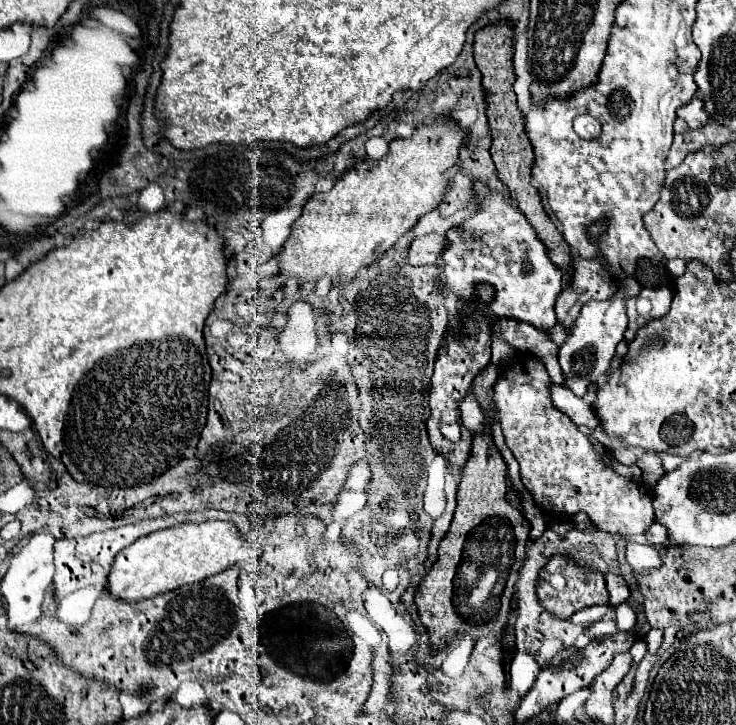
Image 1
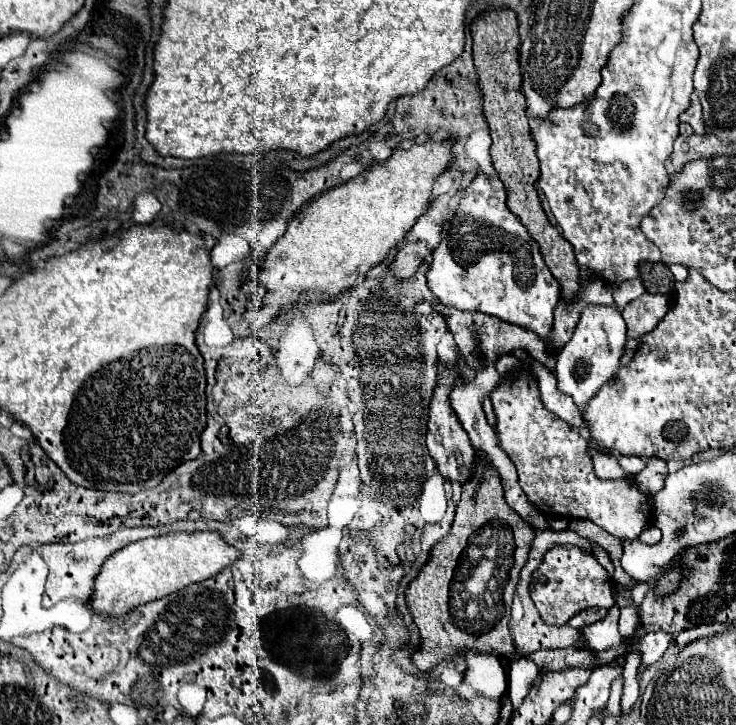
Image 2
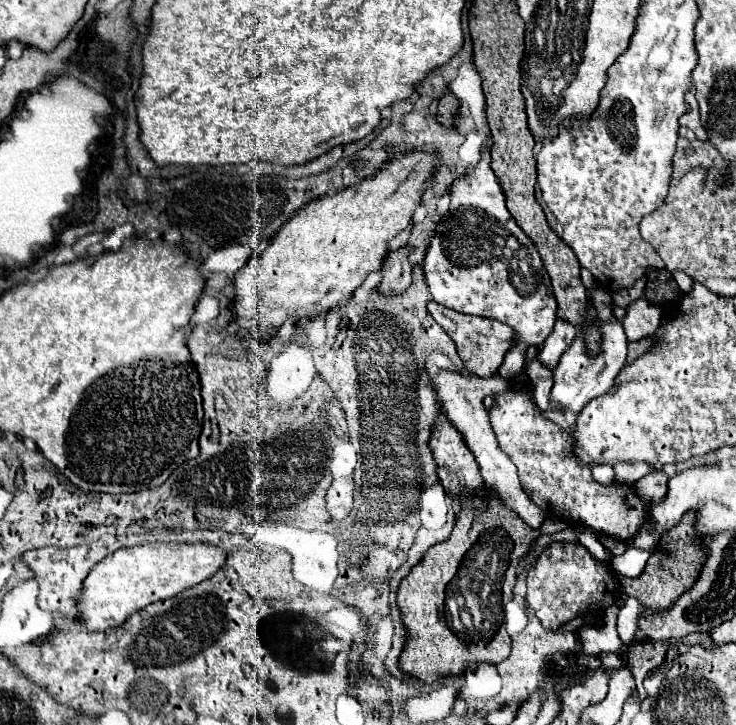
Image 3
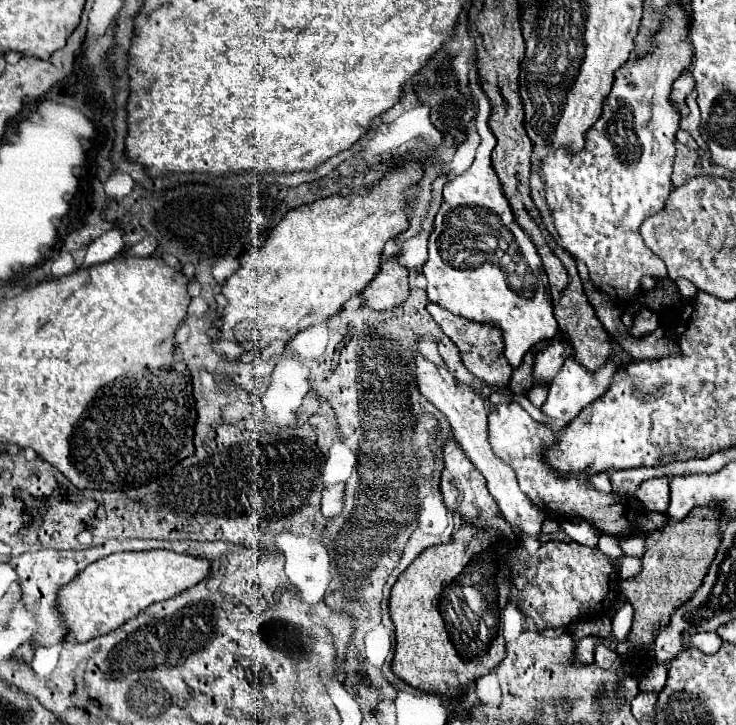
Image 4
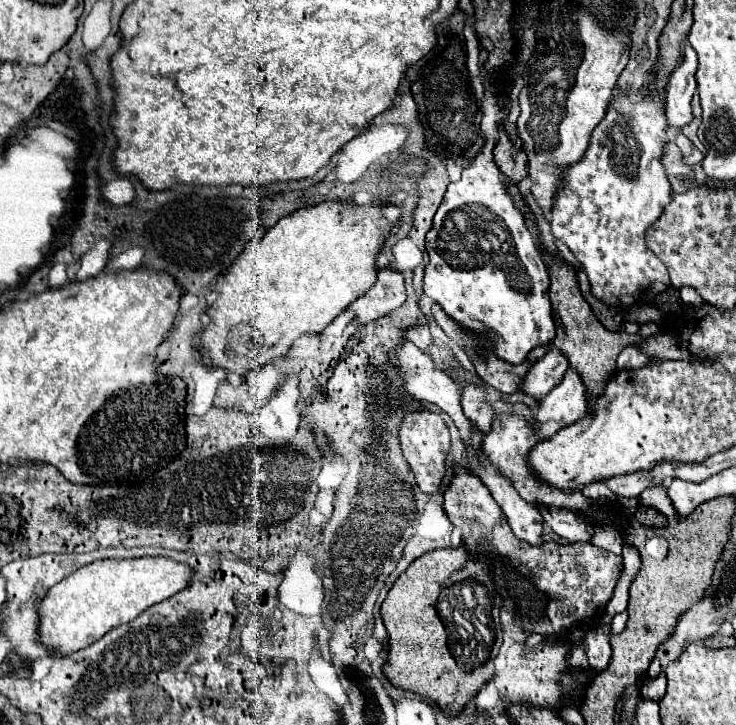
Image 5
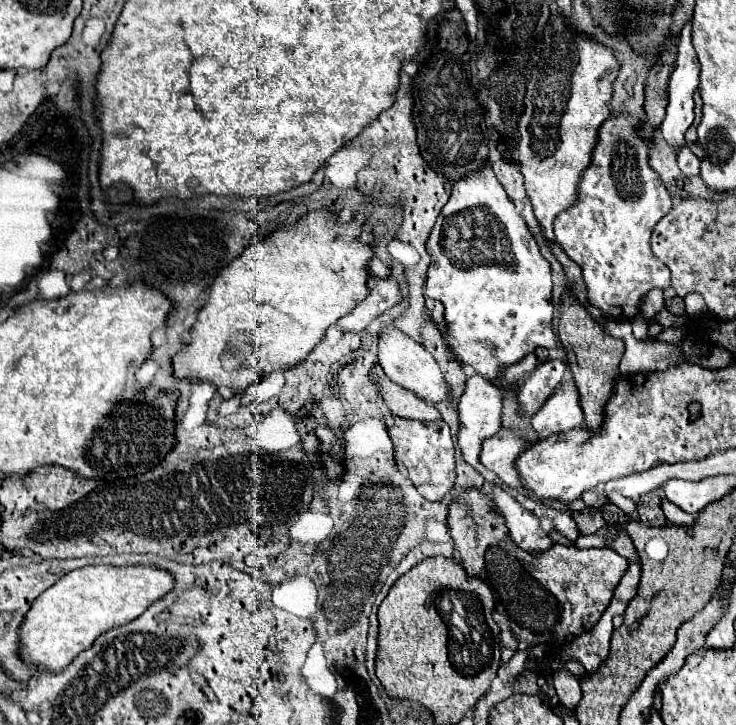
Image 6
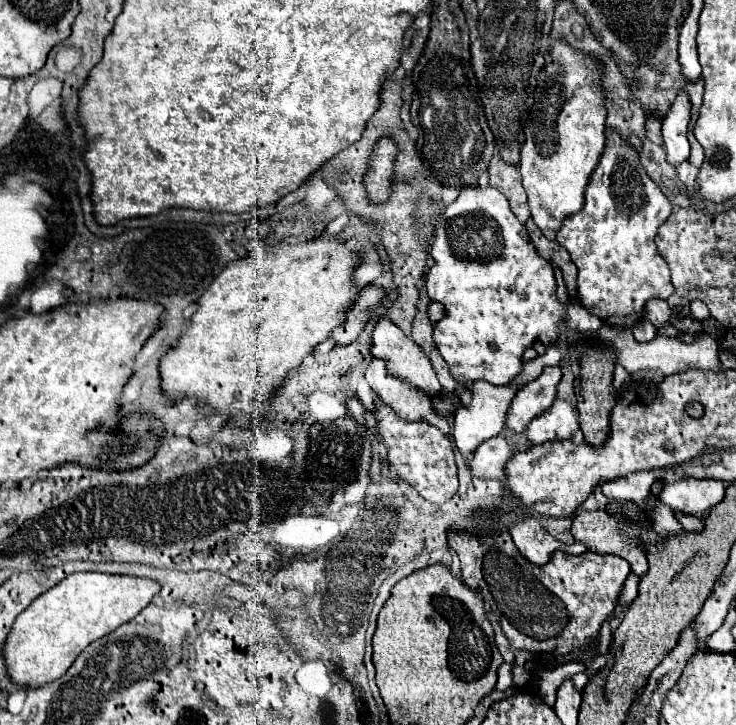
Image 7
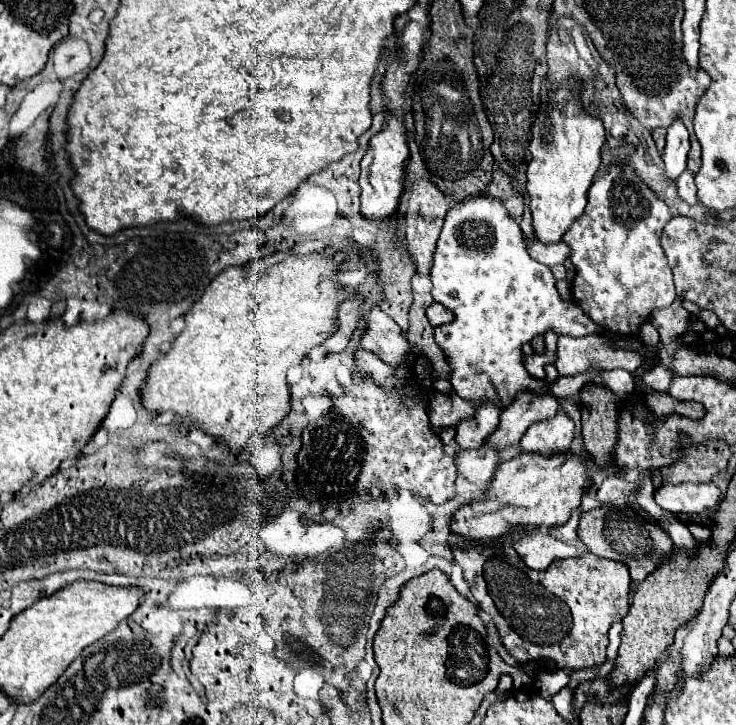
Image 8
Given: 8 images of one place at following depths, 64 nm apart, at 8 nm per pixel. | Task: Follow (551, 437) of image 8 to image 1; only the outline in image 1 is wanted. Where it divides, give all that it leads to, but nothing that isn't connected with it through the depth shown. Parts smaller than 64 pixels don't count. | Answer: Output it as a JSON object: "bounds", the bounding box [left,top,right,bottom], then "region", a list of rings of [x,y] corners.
{"bounds":[558,290,628,398],"region":[[[618,290],[610,300],[604,302],[588,302],[582,306],[580,318],[574,322],[572,334],[562,344],[558,352],[558,362],[564,372],[564,388],[572,390],[578,398],[582,398],[588,392],[590,384],[604,382],[610,372],[612,358],[616,354],[616,346],[624,340],[624,332],[628,326],[626,318],[626,302],[622,298],[622,292]]]}

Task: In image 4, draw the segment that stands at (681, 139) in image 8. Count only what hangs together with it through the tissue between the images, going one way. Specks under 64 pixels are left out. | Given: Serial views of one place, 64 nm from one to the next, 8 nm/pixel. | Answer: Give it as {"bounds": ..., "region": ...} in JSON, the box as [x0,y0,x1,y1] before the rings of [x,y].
{"bounds":[670,70,694,116],"region":[[[686,70],[686,72],[682,74],[682,78],[678,78],[678,80],[674,82],[672,96],[670,96],[674,108],[678,110],[680,116],[686,114],[686,112],[684,112],[684,108],[686,108],[686,96],[688,96],[692,90],[694,90],[694,78],[692,78],[690,70]]]}

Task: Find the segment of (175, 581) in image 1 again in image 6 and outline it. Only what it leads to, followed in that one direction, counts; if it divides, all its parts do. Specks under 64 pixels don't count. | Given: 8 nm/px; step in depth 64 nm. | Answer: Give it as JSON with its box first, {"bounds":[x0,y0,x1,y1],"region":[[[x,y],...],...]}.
{"bounds":[20,566,174,672],"region":[[[84,566],[64,574],[54,586],[42,592],[26,612],[20,630],[20,658],[26,666],[42,672],[62,672],[82,650],[108,632],[138,618],[152,602],[160,600],[174,586],[170,574],[148,566]]]}

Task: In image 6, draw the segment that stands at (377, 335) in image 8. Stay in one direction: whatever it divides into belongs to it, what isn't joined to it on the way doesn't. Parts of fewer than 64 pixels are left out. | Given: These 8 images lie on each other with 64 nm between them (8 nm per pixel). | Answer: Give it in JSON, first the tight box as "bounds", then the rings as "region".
{"bounds":[378,326,448,404],"region":[[[386,326],[378,334],[378,360],[380,360],[380,366],[384,368],[386,376],[392,382],[412,390],[422,400],[436,404],[436,402],[442,402],[442,400],[448,398],[448,386],[442,378],[442,372],[440,372],[440,366],[436,364],[436,360],[430,356],[430,352],[420,342],[412,340],[410,336],[406,336],[398,328]]]}

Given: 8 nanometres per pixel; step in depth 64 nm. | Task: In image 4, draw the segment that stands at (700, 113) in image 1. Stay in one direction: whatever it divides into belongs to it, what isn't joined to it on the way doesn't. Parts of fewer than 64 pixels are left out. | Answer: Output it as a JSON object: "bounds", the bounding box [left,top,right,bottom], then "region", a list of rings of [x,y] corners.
{"bounds":[682,94,702,142],"region":[[[696,94],[688,96],[688,110],[690,110],[690,114],[682,120],[682,130],[686,130],[696,142],[700,142],[702,140],[700,132],[698,132],[698,128],[700,128],[700,108],[696,104]]]}

